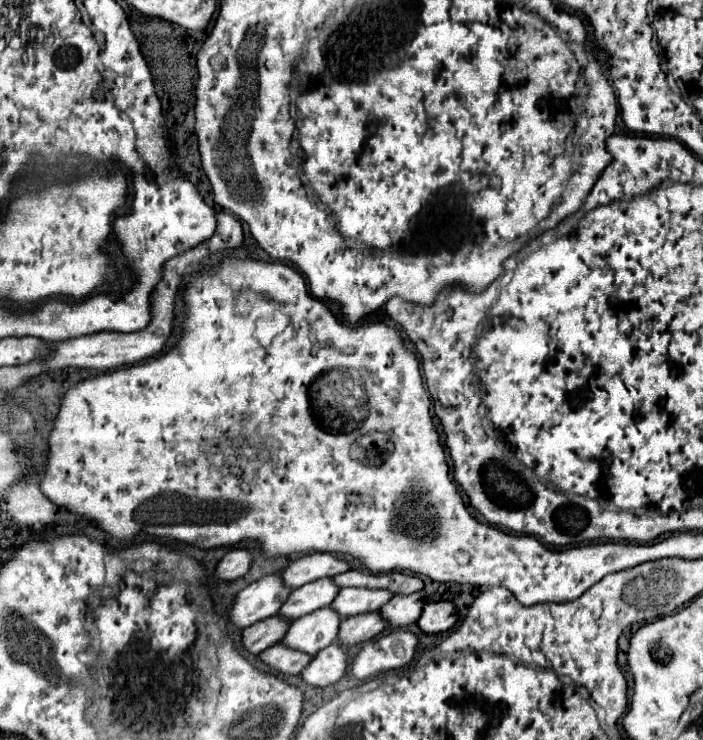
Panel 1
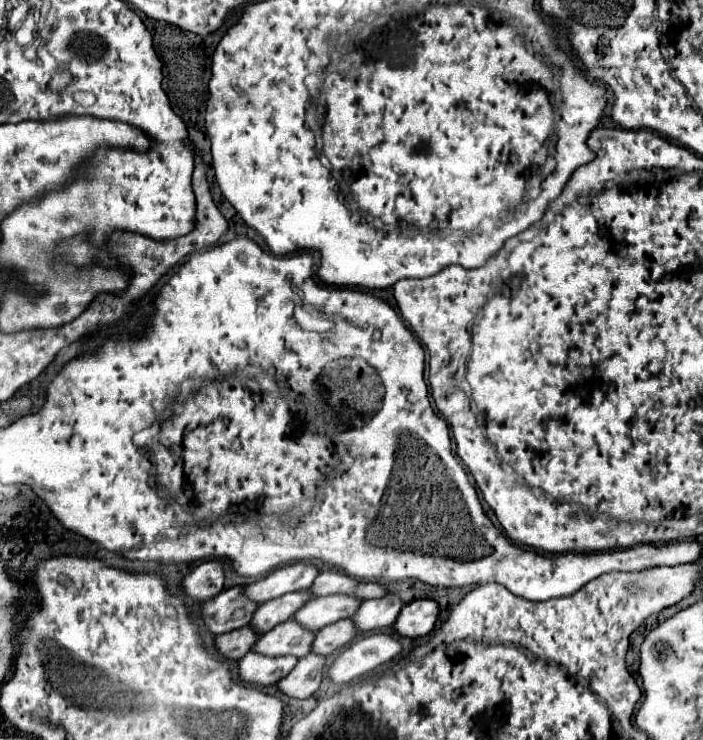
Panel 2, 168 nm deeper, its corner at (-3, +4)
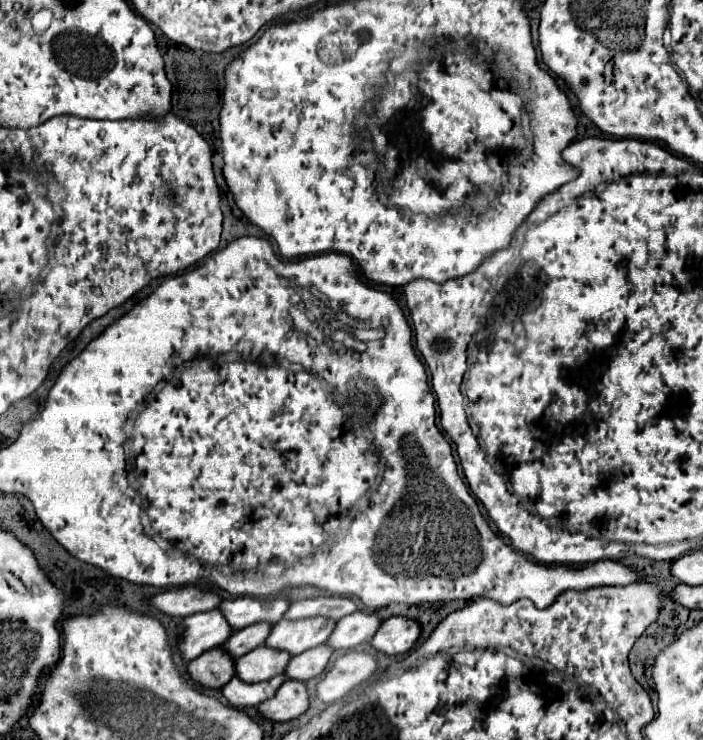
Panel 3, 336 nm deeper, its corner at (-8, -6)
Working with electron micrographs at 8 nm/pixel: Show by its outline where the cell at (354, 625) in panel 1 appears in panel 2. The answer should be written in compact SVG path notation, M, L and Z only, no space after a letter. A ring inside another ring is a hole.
M351 618L337 620L335 624L329 624L317 632L317 638L313 642L313 652L329 656L331 652L347 646L357 634L359 634L359 628L351 624Z

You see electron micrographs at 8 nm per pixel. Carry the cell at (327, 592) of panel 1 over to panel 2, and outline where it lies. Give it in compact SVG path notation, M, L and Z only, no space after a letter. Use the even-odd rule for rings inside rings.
M307 588L307 590L283 594L281 598L269 600L269 602L265 602L257 608L257 612L253 614L251 624L253 624L255 630L267 632L273 626L277 626L279 622L287 622L287 618L291 618L311 598L313 598L313 592Z

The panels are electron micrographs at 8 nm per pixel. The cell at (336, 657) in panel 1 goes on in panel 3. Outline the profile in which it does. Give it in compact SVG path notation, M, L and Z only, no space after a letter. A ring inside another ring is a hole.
M286 680L274 698L262 702L258 706L258 714L272 722L288 722L292 718L298 718L308 708L308 692L304 682L298 680Z

